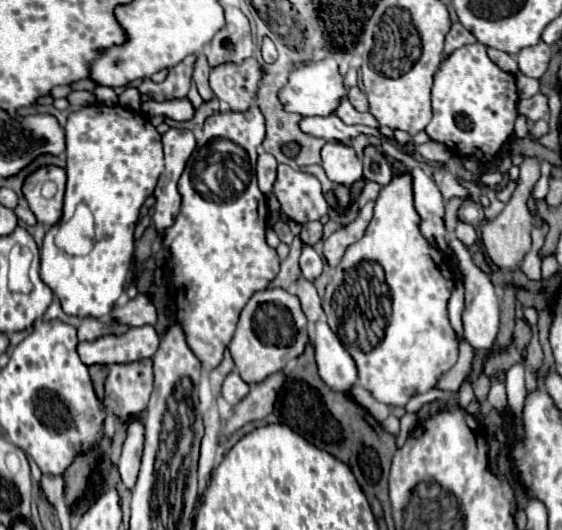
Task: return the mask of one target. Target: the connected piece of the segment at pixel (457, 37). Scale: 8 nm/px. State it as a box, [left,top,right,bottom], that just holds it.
[445,21,477,55]

